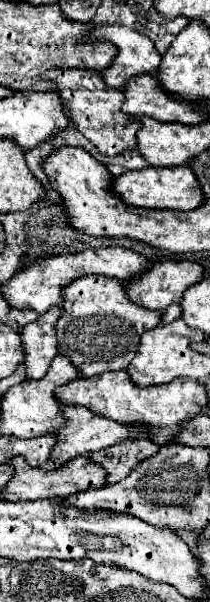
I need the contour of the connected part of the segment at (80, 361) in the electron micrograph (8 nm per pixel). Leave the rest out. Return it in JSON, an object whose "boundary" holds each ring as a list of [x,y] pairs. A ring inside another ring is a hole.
{"boundary":[[[87,276],[71,282],[63,296],[67,302],[63,304],[63,316],[59,318],[55,330],[57,330],[57,352],[63,356],[69,356],[71,362],[79,368],[83,376],[95,376],[103,372],[117,372],[117,370],[127,370],[131,360],[137,354],[139,348],[139,336],[145,330],[151,330],[161,324],[163,312],[159,310],[149,310],[145,306],[137,306],[135,302],[129,300],[125,282],[119,282],[117,278],[103,278],[103,276]]]}

